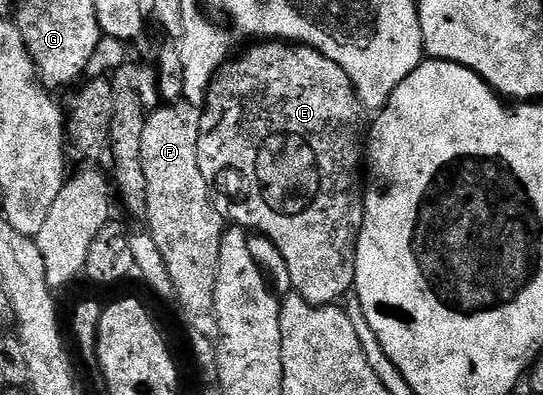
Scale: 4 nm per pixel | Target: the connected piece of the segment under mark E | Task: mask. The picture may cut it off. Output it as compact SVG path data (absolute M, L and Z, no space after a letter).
M262 40L248 48L242 49L232 60L226 61L213 76L209 91L205 94L205 105L200 111L201 127L199 128L199 156L201 171L209 183L215 184L225 194L230 194L237 203L233 206L233 219L236 225L253 234L261 234L275 248L279 248L279 256L287 262L290 287L303 300L313 306L331 306L340 303L353 290L355 268L353 255L357 252L357 233L361 231L361 220L365 215L365 191L363 174L357 169L363 166L363 126L361 130L361 114L363 107L357 98L357 89L353 81L335 64L335 60L327 60L318 50L310 46L283 42L280 40Z

